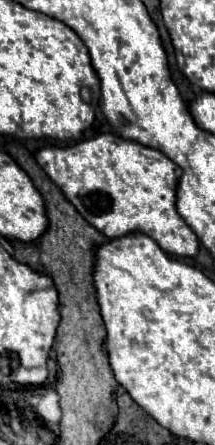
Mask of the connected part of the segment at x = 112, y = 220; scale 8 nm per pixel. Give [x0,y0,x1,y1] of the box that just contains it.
[35,134,199,254]

